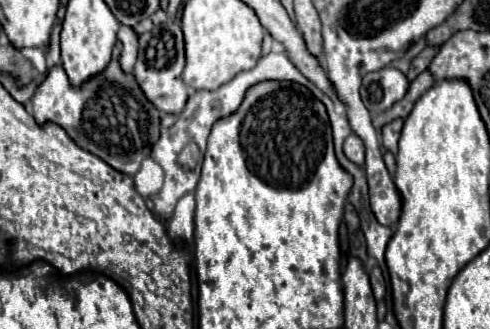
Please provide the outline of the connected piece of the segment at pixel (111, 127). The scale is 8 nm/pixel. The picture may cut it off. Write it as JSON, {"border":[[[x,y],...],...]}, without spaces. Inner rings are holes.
{"border":[[[117,42],[109,66],[95,74],[95,78],[83,82],[83,86],[73,86],[61,64],[53,66],[45,80],[35,88],[31,110],[39,124],[47,120],[59,124],[83,150],[99,156],[115,170],[133,176],[141,168],[141,162],[151,154],[151,146],[159,140],[161,112],[139,90],[135,76],[121,70],[119,54],[121,46]]]}

